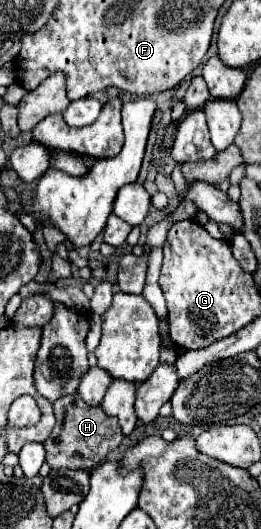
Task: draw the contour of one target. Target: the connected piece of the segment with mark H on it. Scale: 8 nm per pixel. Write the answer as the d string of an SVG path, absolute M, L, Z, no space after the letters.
M79 394L59 398L57 402L53 402L53 410L55 410L57 422L49 438L43 442L47 452L45 460L53 470L61 470L61 468L91 470L93 466L99 466L107 458L107 454L113 448L117 448L123 440L117 418L109 418L101 410L101 406L85 404Z

